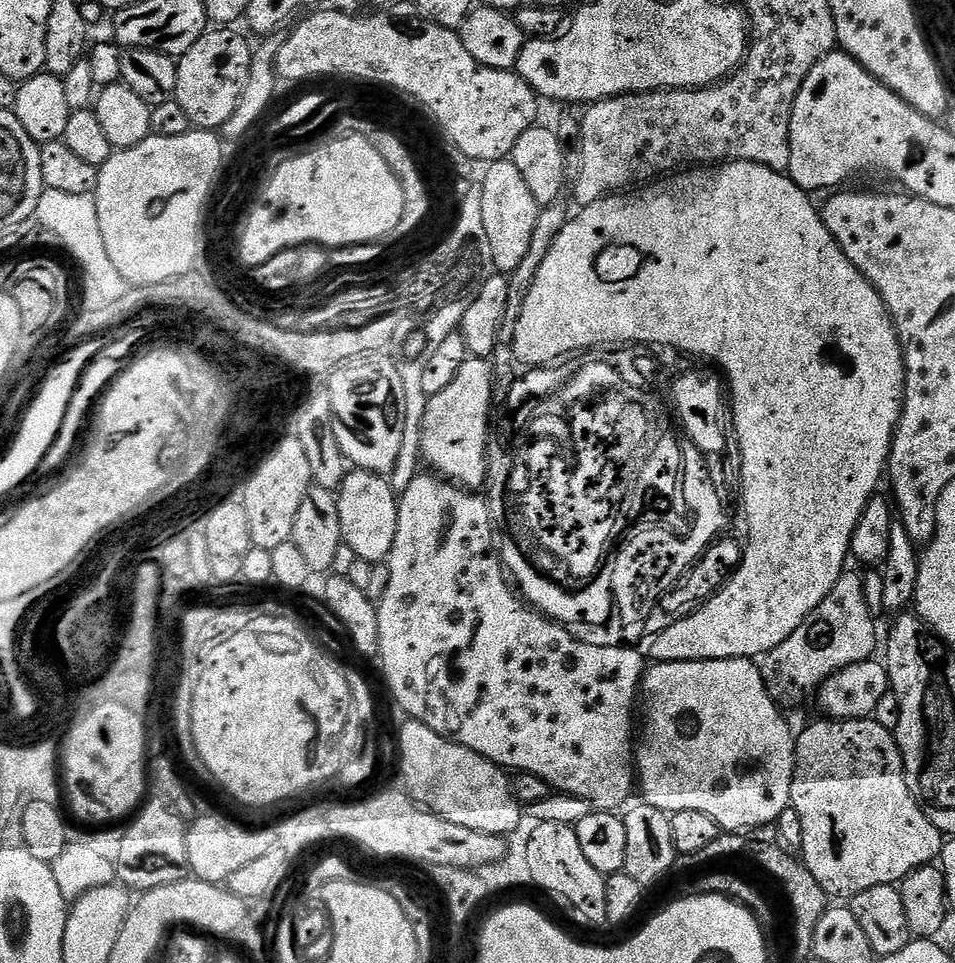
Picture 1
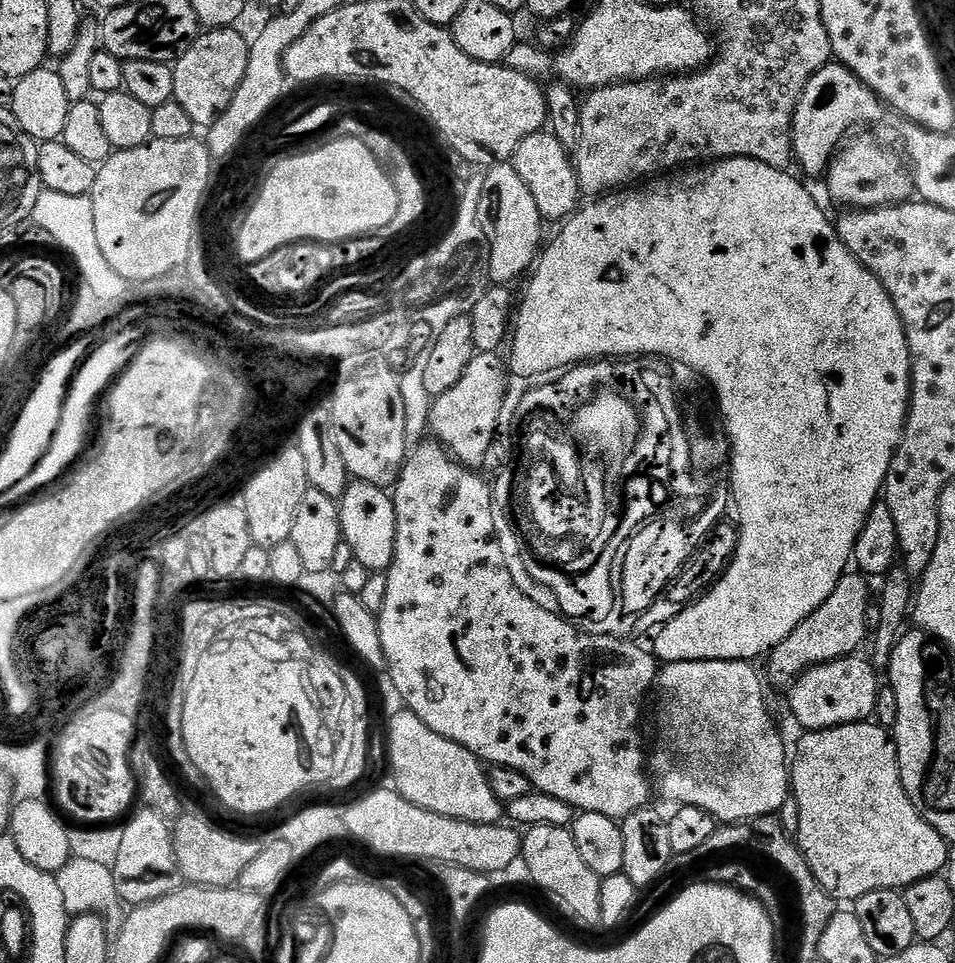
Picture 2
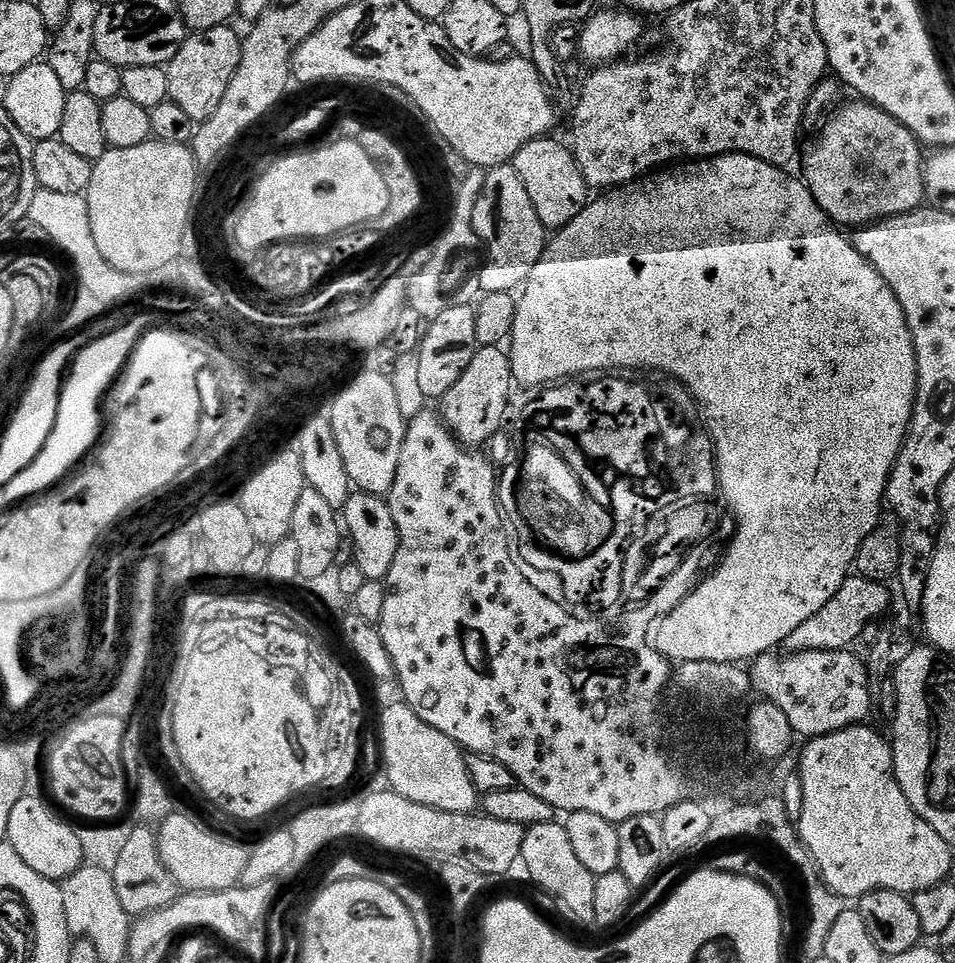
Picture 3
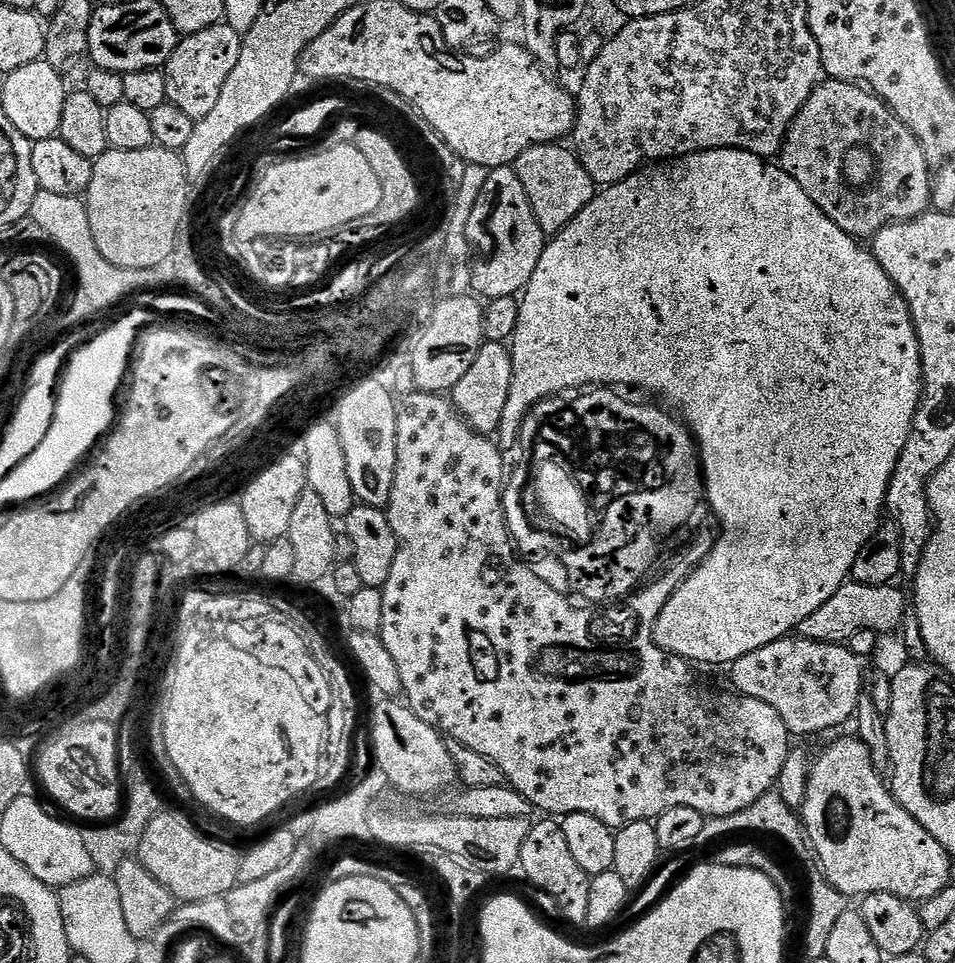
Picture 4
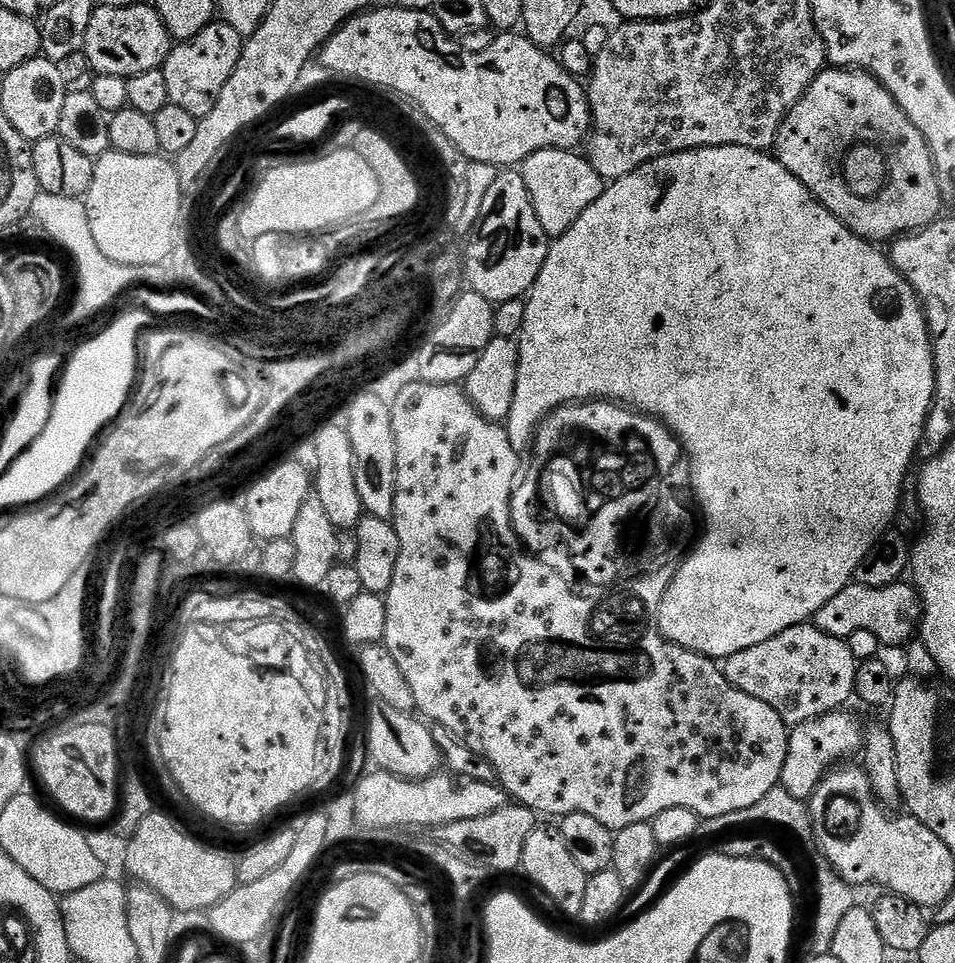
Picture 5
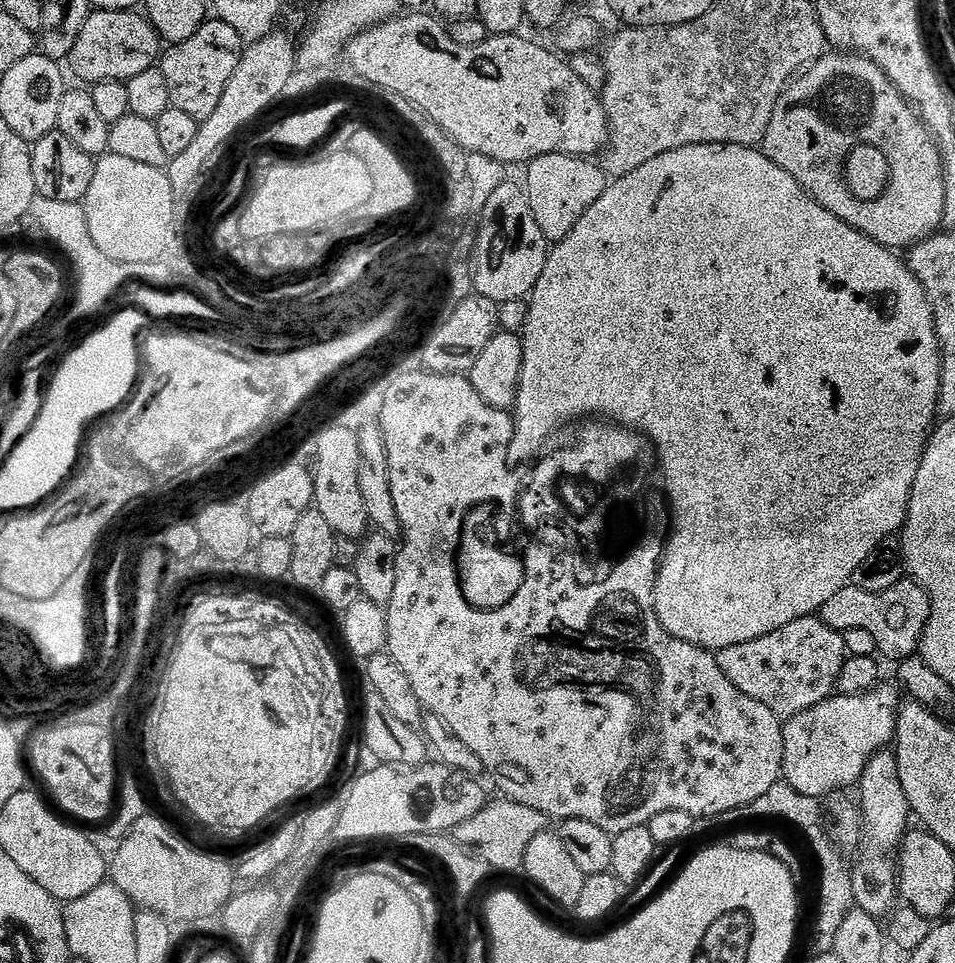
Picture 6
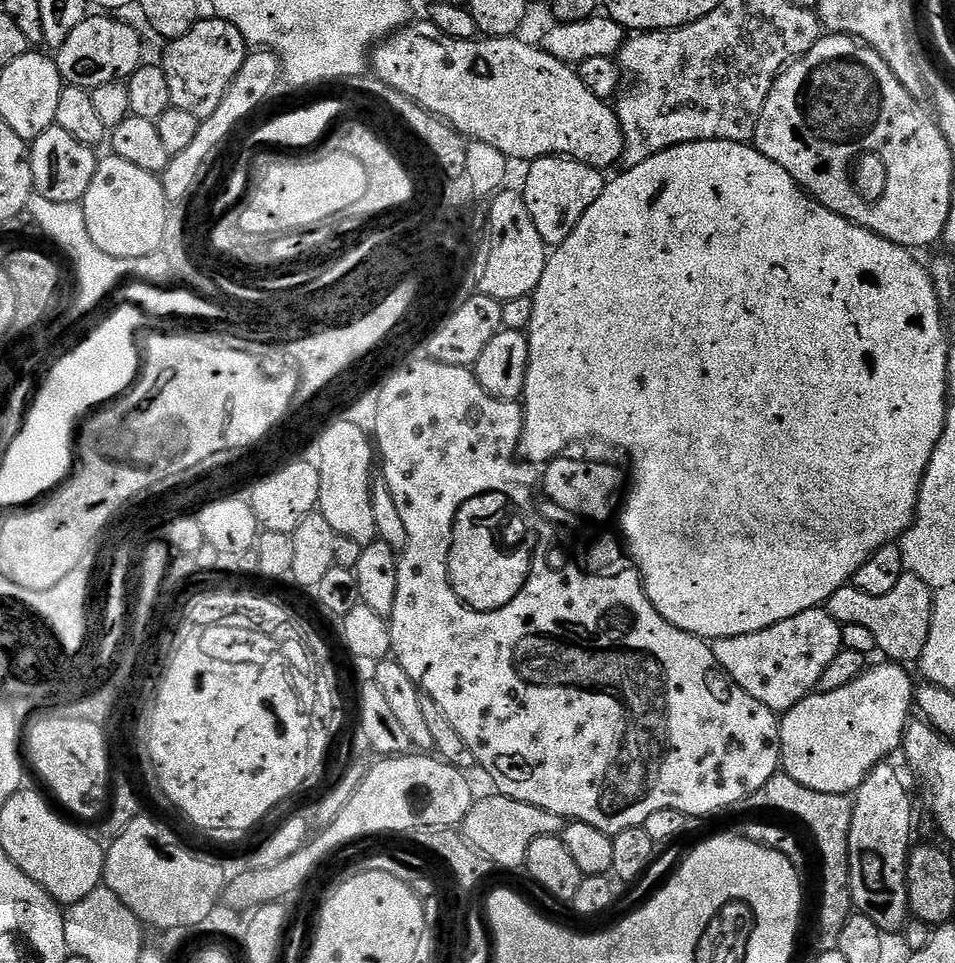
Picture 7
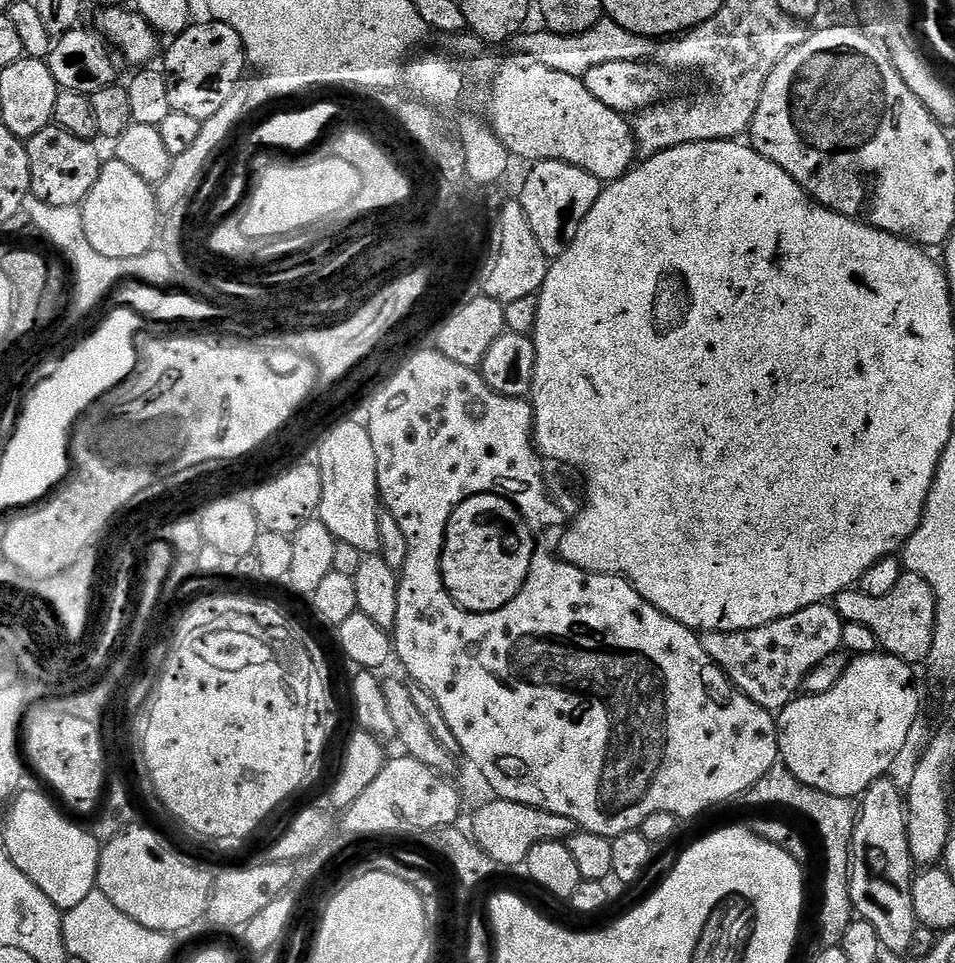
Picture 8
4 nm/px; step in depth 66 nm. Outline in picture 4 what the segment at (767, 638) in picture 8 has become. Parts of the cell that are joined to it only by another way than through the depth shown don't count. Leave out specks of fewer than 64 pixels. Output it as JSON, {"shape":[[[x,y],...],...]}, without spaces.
{"shape":[[[793,634],[791,636],[784,636],[778,642],[770,642],[770,646],[762,646],[762,650],[753,650],[750,654],[742,654],[742,658],[738,658],[730,666],[732,672],[731,687],[735,689],[741,696],[749,696],[750,698],[758,698],[758,702],[766,702],[766,706],[774,706],[774,710],[778,710],[778,714],[782,714],[782,722],[786,722],[789,733],[793,737],[796,736],[816,736],[819,732],[828,732],[831,728],[836,728],[839,724],[844,724],[853,719],[856,713],[860,711],[860,702],[862,693],[865,691],[866,680],[864,684],[864,664],[865,661],[847,648],[844,644],[827,644],[826,642],[818,642],[817,640],[808,640],[805,636]]]}

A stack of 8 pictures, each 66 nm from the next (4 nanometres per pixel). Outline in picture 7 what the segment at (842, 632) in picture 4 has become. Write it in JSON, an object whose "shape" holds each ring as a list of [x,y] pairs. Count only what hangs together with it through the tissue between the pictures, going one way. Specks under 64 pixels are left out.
{"shape":[[[905,572],[888,594],[874,597],[849,586],[834,593],[826,607],[840,625],[862,626],[870,630],[877,649],[881,653],[884,651],[889,661],[912,666],[919,661],[922,650],[926,650],[926,638],[930,638],[932,621],[932,591],[926,582],[922,582],[922,578],[912,572]]]}

